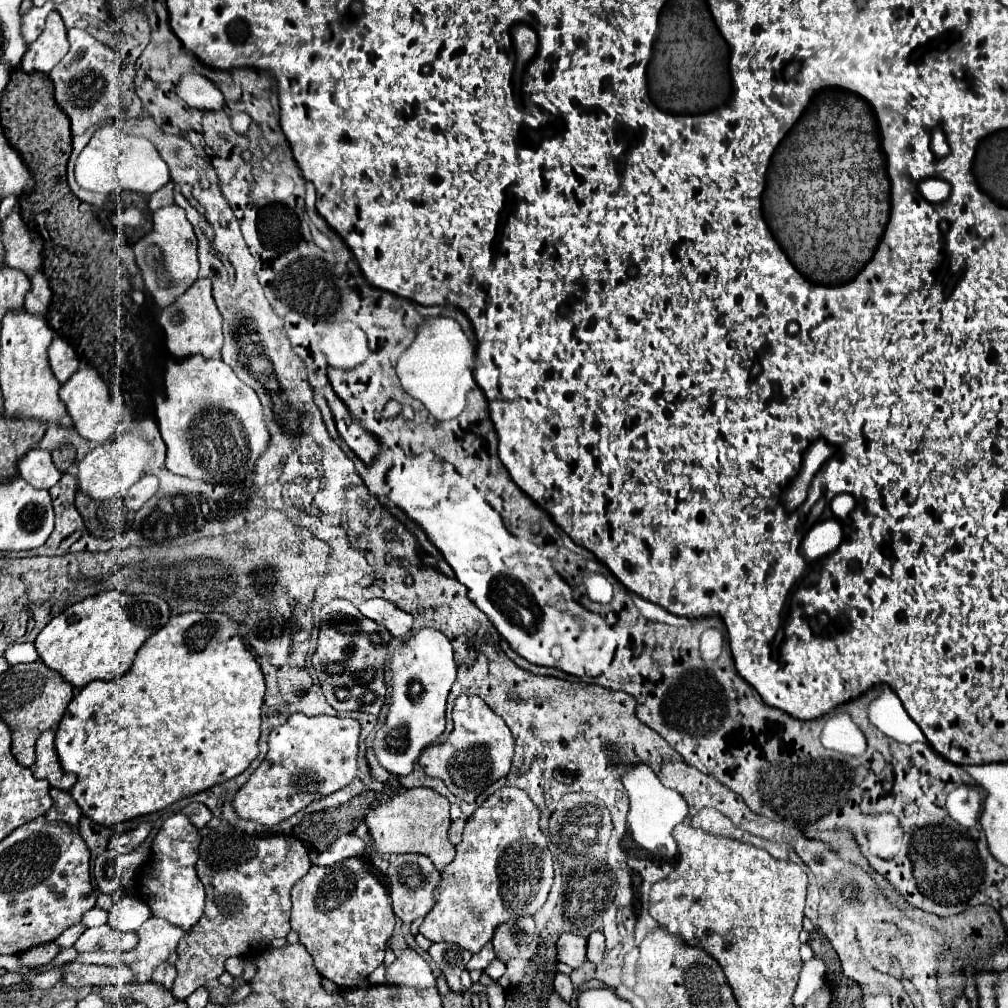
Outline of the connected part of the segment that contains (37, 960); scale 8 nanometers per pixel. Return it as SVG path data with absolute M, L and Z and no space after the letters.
M50 942L50 944L40 944L40 946L34 946L26 952L20 954L20 960L24 966L28 968L38 968L38 966L44 966L44 964L50 964L54 960L54 956L60 952L60 948Z

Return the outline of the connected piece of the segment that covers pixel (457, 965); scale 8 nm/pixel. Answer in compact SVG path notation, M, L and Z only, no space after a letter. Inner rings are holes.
M440 942L440 944L432 944L428 948L428 954L432 956L432 960L436 962L436 966L442 970L442 974L448 980L450 990L454 992L462 992L462 984L460 984L460 974L466 970L468 960L472 958L472 954L468 950L464 950L458 944L452 942Z

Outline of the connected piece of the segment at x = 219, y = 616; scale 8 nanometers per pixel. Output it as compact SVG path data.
M186 612L186 614L172 616L164 628L154 632L150 636L150 640L146 640L146 644L142 644L142 648L138 650L138 654L134 658L132 668L126 674L122 674L120 678L116 678L112 682L86 684L80 690L80 694L76 694L72 698L72 702L68 704L68 708L60 720L60 726L56 730L54 742L56 742L56 752L60 756L62 768L66 772L76 774L76 778L78 778L76 786L70 790L74 802L94 822L112 826L122 820L132 820L136 816L144 816L144 814L162 810L180 798L208 790L214 784L226 782L226 780L242 774L250 766L250 762L258 756L258 738L260 738L260 724L262 724L260 708L264 702L264 692L266 692L264 674L262 674L260 664L256 662L254 654L246 648L242 636L238 634L238 622L234 622L228 614L222 614L222 612L208 612L208 614L206 612Z

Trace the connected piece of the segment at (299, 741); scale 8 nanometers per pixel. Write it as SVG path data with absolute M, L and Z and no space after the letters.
M292 714L286 724L270 732L270 750L264 762L234 798L236 814L258 824L274 826L288 820L314 800L348 786L358 772L356 758L360 730L360 722L354 718Z

